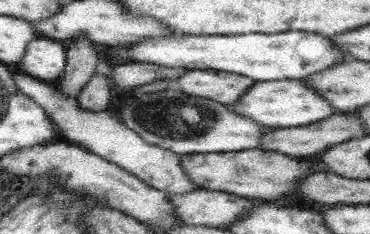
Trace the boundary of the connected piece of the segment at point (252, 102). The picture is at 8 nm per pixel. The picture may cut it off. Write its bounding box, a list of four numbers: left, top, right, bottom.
[228,80,336,129]

